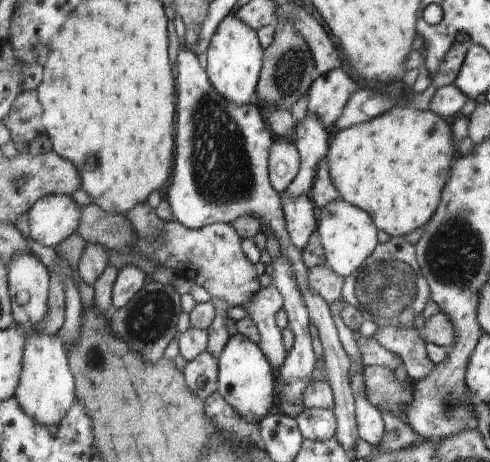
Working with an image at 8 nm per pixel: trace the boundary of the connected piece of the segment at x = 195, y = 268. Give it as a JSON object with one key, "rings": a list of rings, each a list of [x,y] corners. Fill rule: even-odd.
{"rings":[[[147,202],[138,204],[132,213],[132,227],[135,228],[136,244],[134,250],[149,258],[156,264],[172,268],[178,276],[190,278],[210,294],[215,302],[215,316],[207,328],[207,351],[218,358],[228,342],[228,316],[226,310],[242,307],[256,296],[264,286],[260,284],[260,276],[256,272],[256,264],[248,260],[248,252],[244,252],[244,237],[236,232],[231,224],[214,223],[198,230],[186,228],[178,221],[160,220],[154,208]]]}

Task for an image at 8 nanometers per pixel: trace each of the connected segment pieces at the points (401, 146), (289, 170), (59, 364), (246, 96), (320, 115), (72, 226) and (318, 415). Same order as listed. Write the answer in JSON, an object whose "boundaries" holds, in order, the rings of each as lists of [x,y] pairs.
{"boundaries":[[[[396,104],[370,122],[340,129],[326,158],[340,197],[369,213],[376,228],[391,237],[406,237],[439,208],[454,164],[454,144],[450,126],[439,114]]],[[[274,136],[275,143],[271,147],[271,182],[272,188],[280,195],[291,186],[292,180],[299,174],[302,161],[298,146],[294,146],[290,136],[280,138]]],[[[31,326],[25,332],[27,340],[26,350],[23,351],[23,370],[14,398],[18,400],[20,408],[38,424],[54,426],[67,415],[76,400],[75,376],[72,376],[68,364],[67,348],[64,348],[66,344],[59,335],[38,334],[36,328]]],[[[234,12],[228,14],[216,28],[207,48],[207,75],[216,90],[234,106],[254,101],[255,91],[262,75],[265,50],[258,40],[256,30],[244,24]]],[[[342,68],[326,72],[326,74],[316,75],[308,91],[308,111],[328,128],[328,126],[338,122],[338,118],[342,116],[350,96],[358,89],[360,89],[360,86],[357,82]]],[[[66,194],[40,199],[28,211],[28,234],[44,246],[58,246],[79,228],[83,209]]],[[[304,408],[295,419],[304,439],[325,441],[336,434],[336,416],[333,410]]]]}

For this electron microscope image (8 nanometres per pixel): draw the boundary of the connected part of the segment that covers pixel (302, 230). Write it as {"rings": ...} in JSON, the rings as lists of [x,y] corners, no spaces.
{"rings":[[[302,194],[294,200],[282,202],[282,205],[289,238],[298,250],[304,250],[312,232],[316,230],[315,204],[312,204],[308,195]]]}

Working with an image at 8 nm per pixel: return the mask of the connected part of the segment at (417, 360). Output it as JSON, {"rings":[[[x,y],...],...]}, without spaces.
{"rings":[[[378,326],[372,335],[374,342],[382,348],[396,354],[404,364],[406,372],[414,381],[422,380],[430,374],[435,364],[426,354],[426,343],[420,338],[420,332],[414,326]]]}

